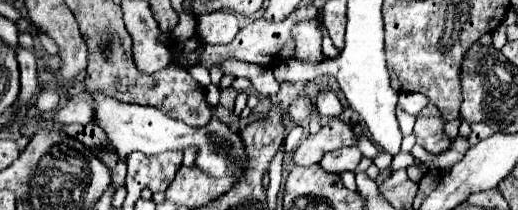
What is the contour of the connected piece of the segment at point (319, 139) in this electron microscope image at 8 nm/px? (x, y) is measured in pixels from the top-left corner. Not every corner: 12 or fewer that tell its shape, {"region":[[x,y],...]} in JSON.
{"region":[[333,118],[293,152],[297,166],[313,166],[327,152],[355,146],[353,128]]}

